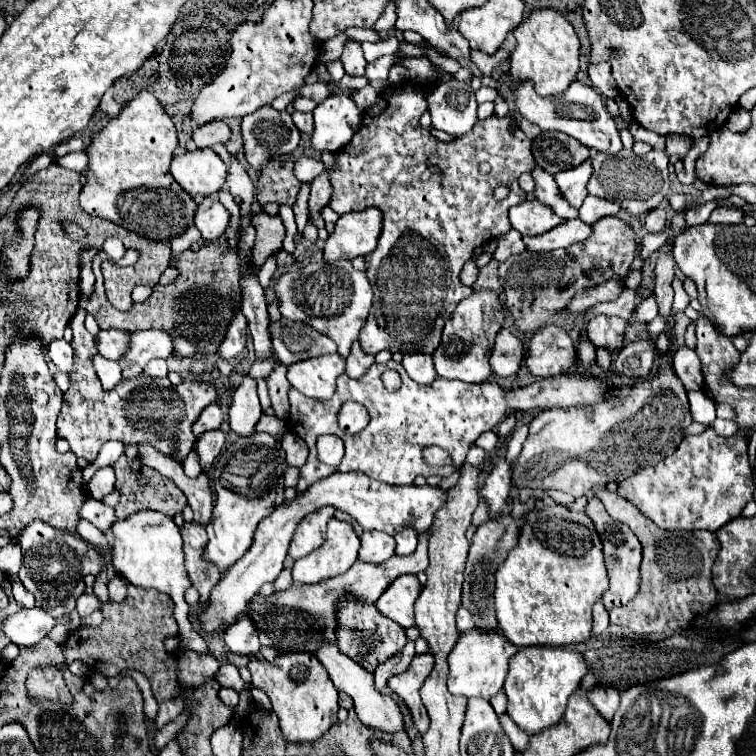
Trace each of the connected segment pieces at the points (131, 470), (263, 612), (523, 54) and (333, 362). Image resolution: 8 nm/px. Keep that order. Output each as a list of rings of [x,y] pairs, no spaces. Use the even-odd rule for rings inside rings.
[[[121,455],[113,467],[115,467],[115,475],[117,475],[115,489],[121,493],[121,501],[115,507],[117,519],[125,519],[127,515],[131,515],[139,509],[155,509],[155,511],[161,511],[161,513],[173,517],[175,513],[181,513],[183,507],[187,505],[183,491],[171,479],[167,479],[161,473],[153,471],[151,467],[143,465],[139,459],[135,459],[133,463],[127,463],[125,455]]]
[[[425,531],[425,537],[419,537],[419,545],[411,555],[397,557],[393,555],[389,561],[381,565],[369,565],[363,561],[355,561],[349,571],[345,571],[341,577],[331,577],[329,581],[321,581],[317,585],[291,585],[283,591],[273,593],[271,597],[259,597],[255,603],[251,603],[251,615],[257,625],[261,645],[273,647],[277,653],[287,651],[305,651],[315,653],[315,649],[321,645],[321,639],[327,637],[329,641],[335,641],[335,609],[337,601],[345,595],[353,595],[363,601],[377,601],[379,595],[389,587],[391,581],[395,581],[403,573],[419,573],[425,571],[429,565],[427,547],[429,547],[429,531]]]
[[[537,9],[527,15],[525,21],[513,29],[517,39],[517,47],[511,53],[511,75],[515,81],[533,79],[535,91],[541,97],[559,95],[563,93],[569,83],[575,79],[579,71],[579,57],[581,57],[581,43],[579,37],[565,15],[557,9]]]
[[[323,355],[317,359],[305,359],[293,363],[287,369],[291,387],[307,397],[329,399],[335,391],[335,379],[345,371],[345,359],[341,355]]]

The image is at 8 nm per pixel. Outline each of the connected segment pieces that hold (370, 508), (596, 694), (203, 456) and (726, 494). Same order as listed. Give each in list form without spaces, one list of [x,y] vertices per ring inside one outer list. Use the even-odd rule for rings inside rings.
[[[335,471],[333,475],[313,483],[307,491],[297,493],[291,501],[283,501],[279,509],[275,509],[269,517],[265,517],[265,521],[261,521],[249,553],[245,553],[245,557],[241,557],[233,567],[229,567],[221,575],[221,579],[213,587],[213,593],[209,595],[207,605],[201,605],[195,619],[207,635],[217,635],[219,631],[231,627],[237,621],[237,617],[247,609],[247,601],[255,597],[261,585],[277,579],[277,575],[283,569],[283,561],[293,541],[297,523],[301,523],[303,517],[307,517],[309,513],[315,513],[315,509],[335,507],[349,513],[365,531],[377,529],[387,535],[397,535],[405,525],[415,525],[417,533],[423,533],[433,523],[437,509],[445,501],[449,501],[449,489],[431,487],[431,485],[397,487],[371,479],[363,473]]]
[[[595,687],[593,691],[589,691],[589,701],[595,705],[595,709],[607,719],[611,721],[617,707],[619,707],[619,691],[615,687]]]
[[[207,431],[199,437],[195,451],[197,451],[197,457],[199,457],[199,463],[201,463],[203,471],[211,469],[215,457],[223,449],[223,443],[225,443],[225,435],[221,431]]]
[[[709,427],[701,435],[687,435],[665,461],[621,481],[617,495],[633,503],[661,529],[707,529],[713,533],[735,517],[741,517],[745,505],[753,501],[753,489],[745,439],[737,435],[719,437]]]

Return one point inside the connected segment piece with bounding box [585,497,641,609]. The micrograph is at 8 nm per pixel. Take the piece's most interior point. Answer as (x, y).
(622, 549)

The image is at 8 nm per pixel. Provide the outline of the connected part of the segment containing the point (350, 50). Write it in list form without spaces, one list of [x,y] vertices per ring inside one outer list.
[[[349,39],[345,49],[343,49],[343,55],[339,57],[345,71],[349,75],[363,75],[365,73],[365,57],[363,57],[363,49],[361,49],[361,43],[359,41],[353,41]]]

